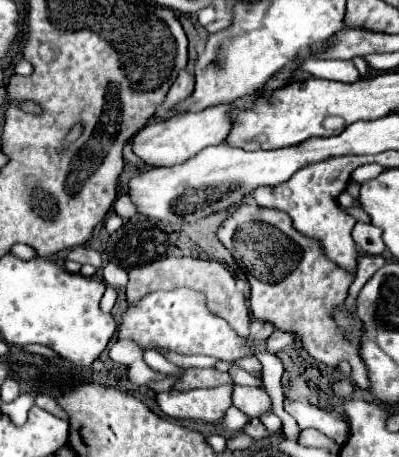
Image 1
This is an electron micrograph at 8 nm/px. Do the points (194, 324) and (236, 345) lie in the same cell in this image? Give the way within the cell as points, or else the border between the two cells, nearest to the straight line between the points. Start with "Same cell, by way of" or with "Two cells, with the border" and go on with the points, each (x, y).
Same cell, by way of (232, 342)

